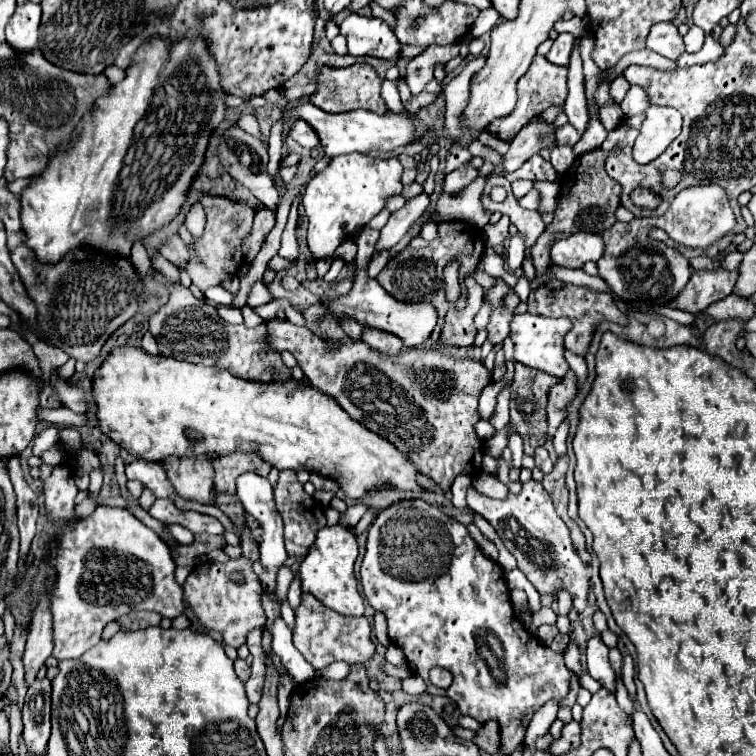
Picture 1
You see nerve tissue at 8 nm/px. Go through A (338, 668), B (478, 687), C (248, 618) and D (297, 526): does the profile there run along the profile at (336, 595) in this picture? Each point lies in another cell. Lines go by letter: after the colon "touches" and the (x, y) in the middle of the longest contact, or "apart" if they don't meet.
A: apart
B: touches (357, 578)
C: apart
D: touches (314, 539)

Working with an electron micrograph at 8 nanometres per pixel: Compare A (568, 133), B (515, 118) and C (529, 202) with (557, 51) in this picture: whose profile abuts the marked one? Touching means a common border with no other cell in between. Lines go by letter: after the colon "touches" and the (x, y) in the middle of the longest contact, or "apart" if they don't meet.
A: apart
B: touches (554, 63)
C: apart

